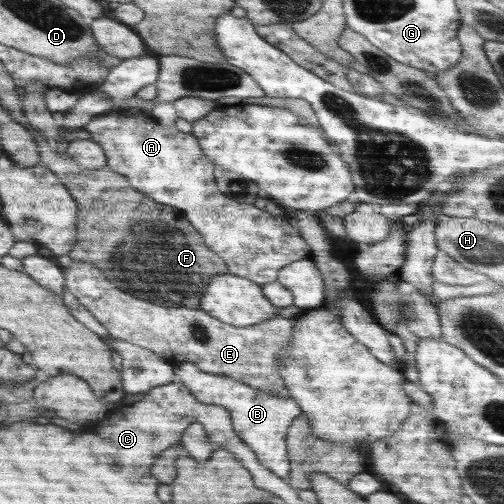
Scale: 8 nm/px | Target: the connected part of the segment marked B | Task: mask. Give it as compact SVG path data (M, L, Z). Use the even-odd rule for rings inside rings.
M193 361L174 364L174 381L182 383L202 404L216 404L231 414L234 432L257 454L264 468L286 478L290 472L287 432L294 418L302 412L292 399L242 384L228 376L208 374L199 370Z

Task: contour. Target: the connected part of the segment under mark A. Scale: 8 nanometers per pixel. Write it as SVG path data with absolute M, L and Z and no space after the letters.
M121 111L100 114L100 116L92 117L89 122L90 124L85 126L84 134L81 136L90 136L94 142L102 146L110 171L126 176L128 182L136 190L148 194L152 200L184 211L185 220L200 232L205 245L224 259L228 273L265 285L277 280L280 268L307 258L310 254L309 244L297 233L296 227L290 225L288 219L272 216L253 204L239 203L218 190L213 177L215 165L200 152L198 139L194 138L192 133L178 131L176 125L166 128L150 115L132 116L125 115Z

